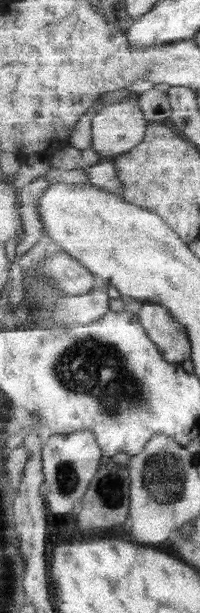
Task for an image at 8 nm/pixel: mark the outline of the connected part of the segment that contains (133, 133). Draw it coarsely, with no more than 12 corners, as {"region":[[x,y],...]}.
{"region":[[139,94],[98,110],[93,148],[104,160],[145,140]]}

